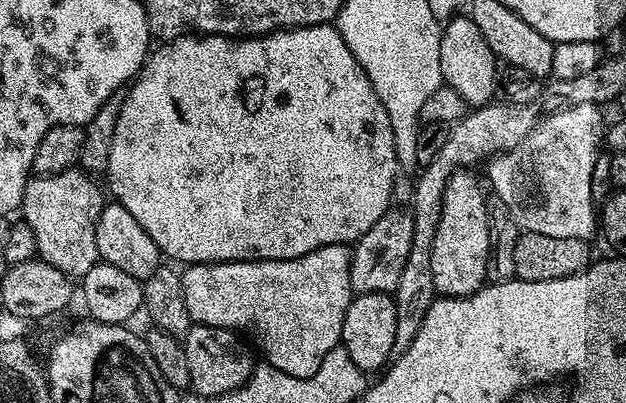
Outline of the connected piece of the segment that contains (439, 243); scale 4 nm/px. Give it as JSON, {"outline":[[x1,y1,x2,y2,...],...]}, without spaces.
{"outline":[[457,170,444,188,443,206,440,210,439,227,435,232,431,250,431,278,434,291,441,296,470,296,480,289,488,279,487,262,490,256,490,224,486,193,472,176,472,171]]}

